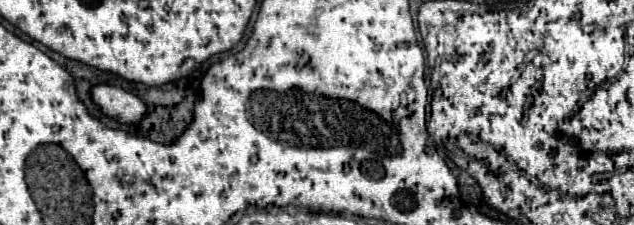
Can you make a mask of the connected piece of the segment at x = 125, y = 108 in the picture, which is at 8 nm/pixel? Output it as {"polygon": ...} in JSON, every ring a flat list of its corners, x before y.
{"polygon":[[96,86,92,90,92,98,104,114,118,118,122,124,134,124,146,114,146,106,138,96,116,86]]}

